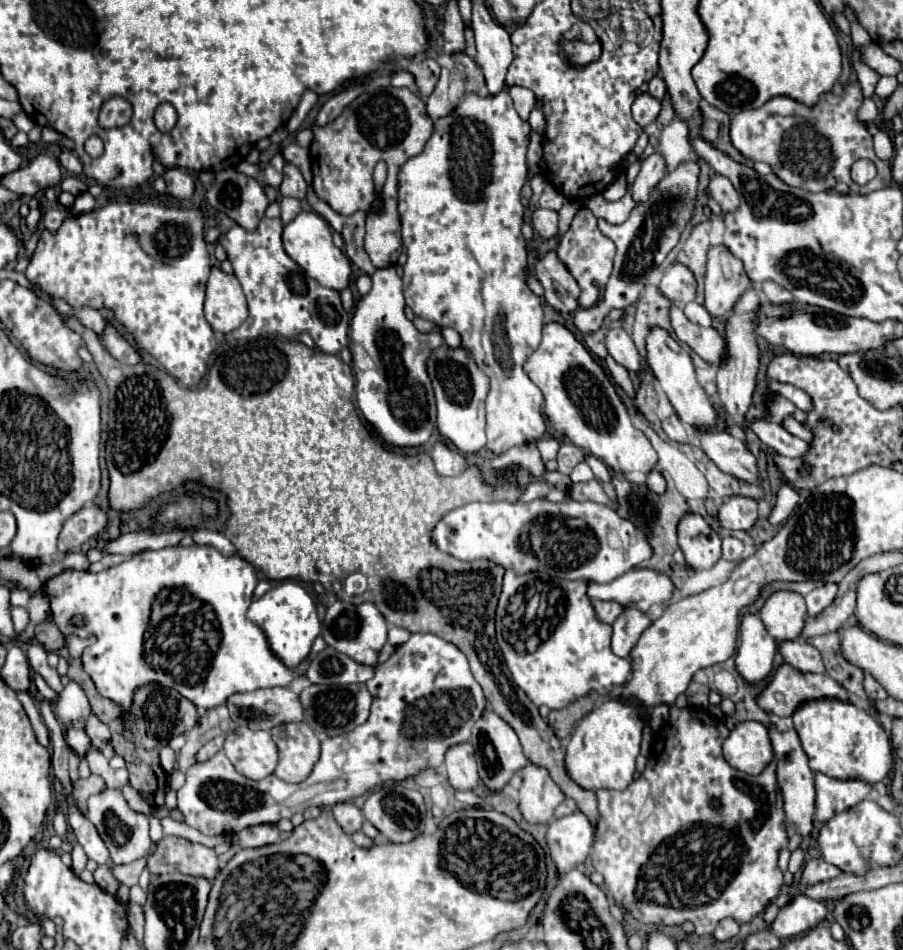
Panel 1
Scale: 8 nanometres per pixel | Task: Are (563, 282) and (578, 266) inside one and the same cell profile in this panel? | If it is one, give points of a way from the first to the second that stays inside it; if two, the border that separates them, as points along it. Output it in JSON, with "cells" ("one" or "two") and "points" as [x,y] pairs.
{"cells":"two","points":[[556,250],[559,261],[567,267],[569,273],[575,278],[580,287],[580,295],[578,296],[580,308]]}

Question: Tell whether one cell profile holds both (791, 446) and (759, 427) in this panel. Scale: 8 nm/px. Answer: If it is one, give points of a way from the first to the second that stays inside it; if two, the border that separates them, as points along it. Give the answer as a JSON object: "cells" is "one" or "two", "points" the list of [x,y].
{"cells":"one","points":[[786,450]]}

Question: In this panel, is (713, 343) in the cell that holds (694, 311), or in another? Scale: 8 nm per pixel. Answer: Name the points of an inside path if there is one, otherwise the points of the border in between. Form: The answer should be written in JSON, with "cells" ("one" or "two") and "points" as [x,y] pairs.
{"cells":"two","points":[[682,306],[682,310],[689,321],[706,328],[714,325]]}

